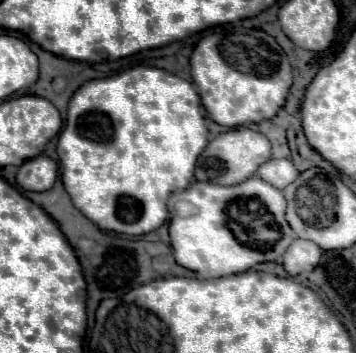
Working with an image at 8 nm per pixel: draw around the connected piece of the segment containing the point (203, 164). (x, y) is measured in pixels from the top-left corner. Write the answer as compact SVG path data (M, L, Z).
M236 127L232 131L220 133L206 145L196 163L196 179L218 185L242 183L242 179L254 175L258 167L264 165L266 161L270 161L270 141L258 131L252 131L248 127Z

